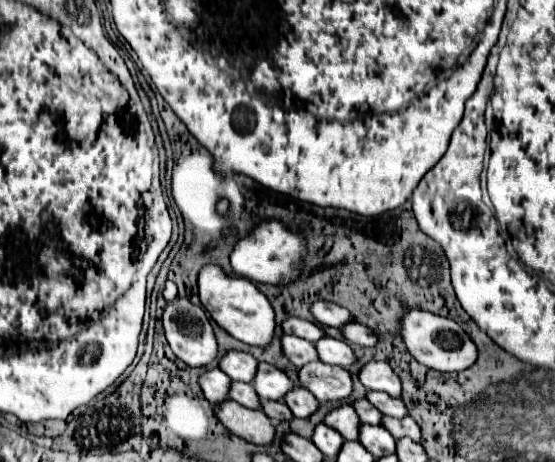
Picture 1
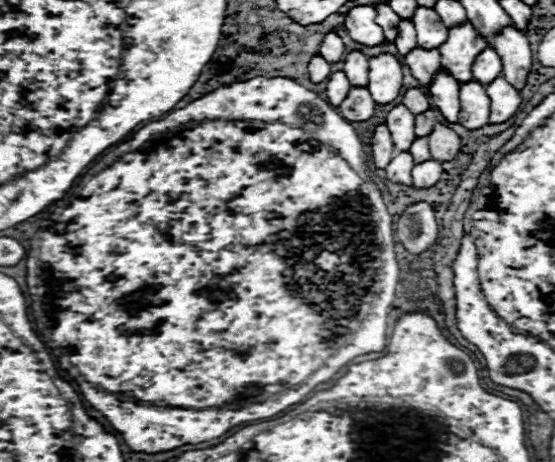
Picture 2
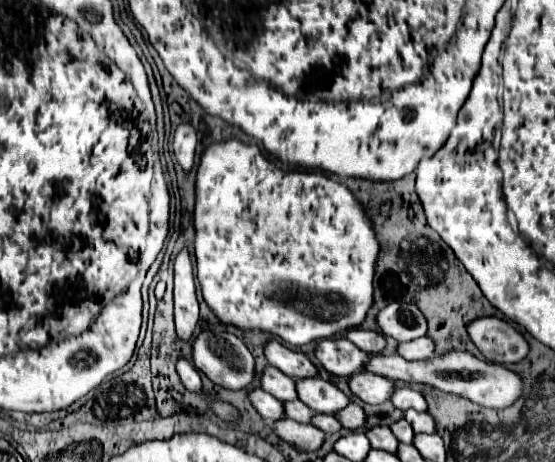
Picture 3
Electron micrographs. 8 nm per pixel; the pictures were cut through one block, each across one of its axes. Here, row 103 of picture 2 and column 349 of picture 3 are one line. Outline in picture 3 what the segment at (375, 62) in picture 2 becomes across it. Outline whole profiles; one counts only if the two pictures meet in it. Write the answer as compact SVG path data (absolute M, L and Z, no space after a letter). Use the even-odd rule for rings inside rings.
M358 372L348 376L348 386L350 386L350 392L366 404L380 404L388 400L394 392L392 380L372 372Z

